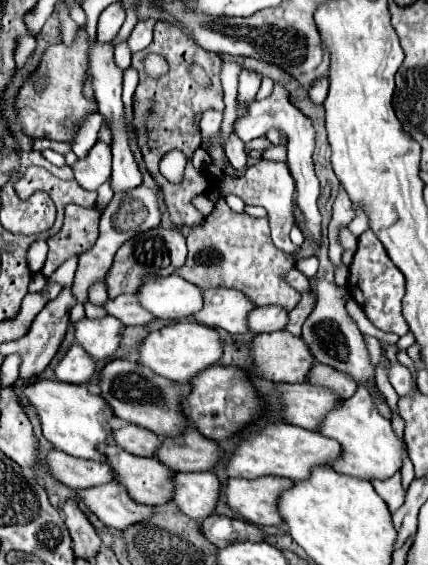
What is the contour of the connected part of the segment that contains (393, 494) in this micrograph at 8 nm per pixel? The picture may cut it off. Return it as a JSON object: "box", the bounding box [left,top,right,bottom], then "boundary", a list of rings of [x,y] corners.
{"box":[373,474,405,512],"boundary":[[[395,474],[393,478],[383,480],[383,482],[373,482],[373,486],[377,494],[387,502],[391,512],[395,512],[405,502],[405,492],[401,488],[401,474]]]}

